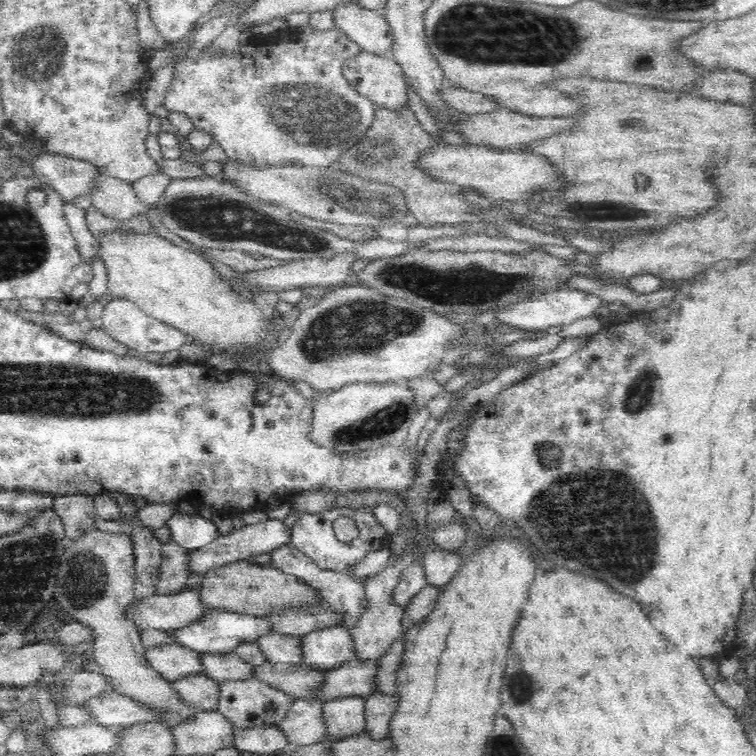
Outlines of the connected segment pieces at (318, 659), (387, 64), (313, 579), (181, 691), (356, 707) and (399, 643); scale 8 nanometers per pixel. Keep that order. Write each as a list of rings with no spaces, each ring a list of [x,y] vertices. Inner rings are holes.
[[[324,628],[301,637],[301,662],[314,670],[333,669],[355,656],[348,629]]]
[[[361,50],[356,56],[342,63],[341,71],[343,77],[350,83],[350,86],[352,86],[360,96],[367,98],[374,107],[388,111],[408,108],[408,78],[392,56],[386,57],[381,54],[377,55]]]
[[[284,543],[280,548],[273,550],[271,566],[286,574],[295,576],[307,584],[308,587],[314,589],[320,598],[329,601],[332,607],[338,609],[341,613],[348,613],[350,615],[350,623],[348,624],[350,627],[353,627],[357,623],[359,616],[364,613],[362,607],[365,599],[364,583],[352,573],[324,569],[320,565],[316,565],[314,559],[308,557],[302,549],[290,543]],[[359,608],[361,608],[361,611]]]
[[[202,672],[189,674],[184,678],[172,681],[171,686],[179,694],[179,697],[194,710],[216,711],[217,682]]]
[[[363,697],[336,698],[323,703],[323,721],[329,740],[344,740],[365,730]]]
[[[403,636],[390,643],[390,648],[377,660],[374,675],[375,692],[386,696],[395,696],[394,683],[396,680],[399,660],[403,653]]]

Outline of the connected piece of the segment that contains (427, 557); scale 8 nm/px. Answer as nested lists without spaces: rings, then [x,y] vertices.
[[[424,549],[420,559],[427,584],[441,588],[454,576],[462,556],[454,550]]]

